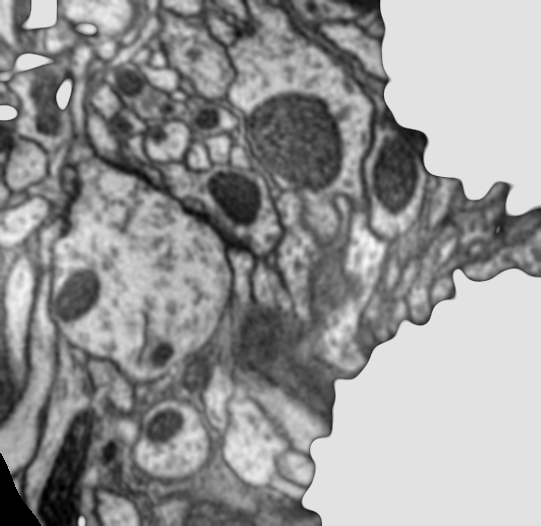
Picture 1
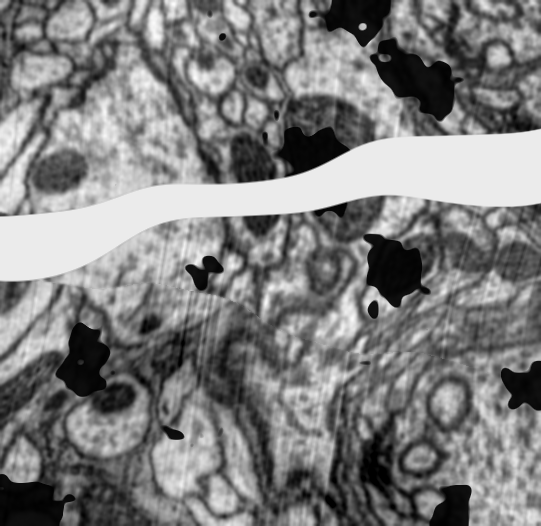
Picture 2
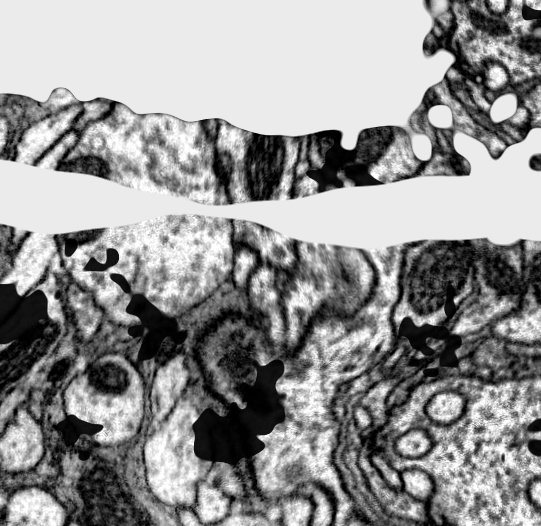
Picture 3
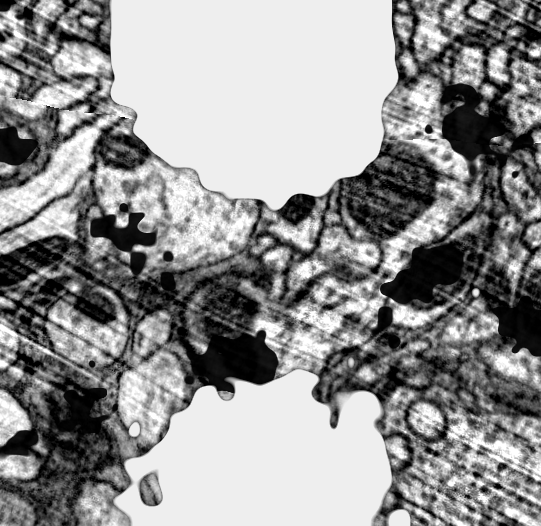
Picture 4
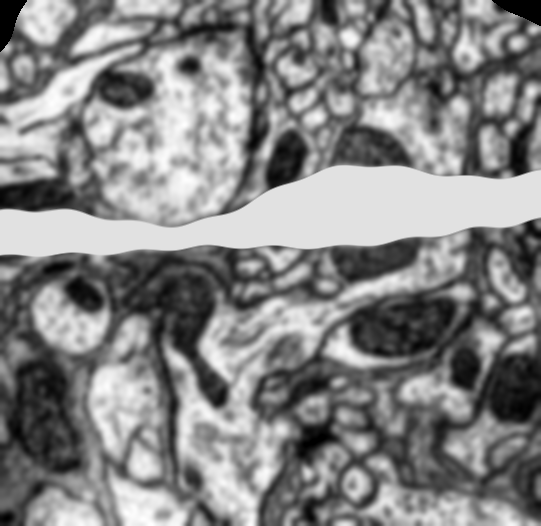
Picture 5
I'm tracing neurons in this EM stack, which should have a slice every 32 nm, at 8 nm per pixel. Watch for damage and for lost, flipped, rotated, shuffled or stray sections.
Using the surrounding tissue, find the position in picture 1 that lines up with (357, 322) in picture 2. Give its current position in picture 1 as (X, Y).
(378, 246)

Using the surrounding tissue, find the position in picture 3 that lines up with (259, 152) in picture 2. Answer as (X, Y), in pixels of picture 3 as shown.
(274, 142)

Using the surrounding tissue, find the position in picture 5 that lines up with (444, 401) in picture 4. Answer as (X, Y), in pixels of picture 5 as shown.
(379, 471)

